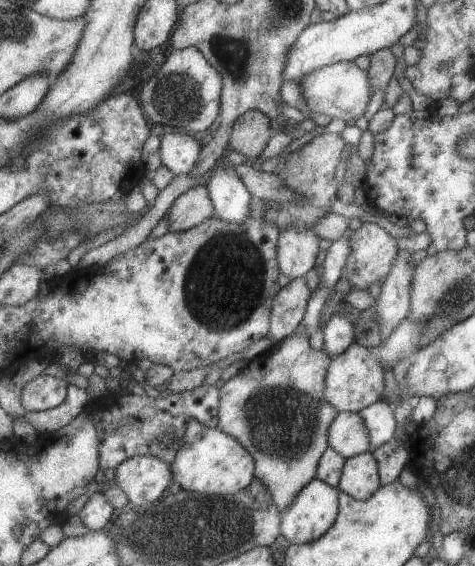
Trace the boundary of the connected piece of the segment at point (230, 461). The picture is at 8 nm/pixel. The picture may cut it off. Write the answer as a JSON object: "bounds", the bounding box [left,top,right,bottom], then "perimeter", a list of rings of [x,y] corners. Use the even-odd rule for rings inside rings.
{"bounds":[168,421,254,496],"perimeter":[[[188,421],[180,446],[168,465],[172,481],[181,490],[210,496],[224,496],[243,489],[254,478],[254,463],[246,449],[233,437],[215,428]]]}

